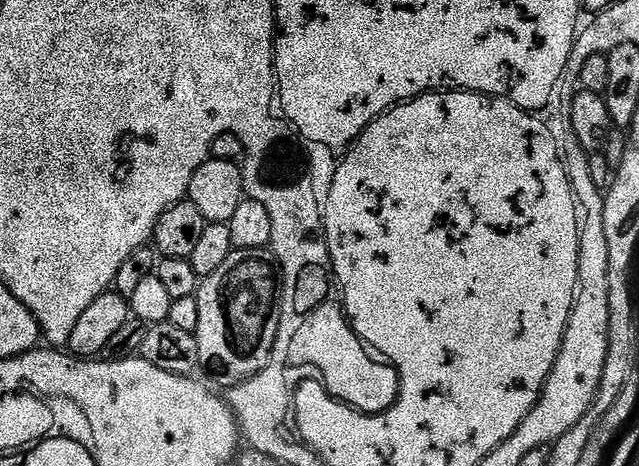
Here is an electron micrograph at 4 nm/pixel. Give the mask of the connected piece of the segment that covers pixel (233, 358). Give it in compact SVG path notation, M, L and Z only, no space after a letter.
M237 248L230 254L230 258L226 258L226 262L222 262L222 266L218 266L218 270L214 270L214 274L203 277L200 281L199 289L195 295L198 302L198 330L195 336L198 342L198 358L200 359L199 367L209 372L214 379L220 384L228 384L227 386L235 386L246 382L252 376L256 376L270 362L272 357L272 347L276 341L276 335L280 329L280 310L282 303L282 276L278 271L278 261L271 251L259 248L258 250L242 250Z

